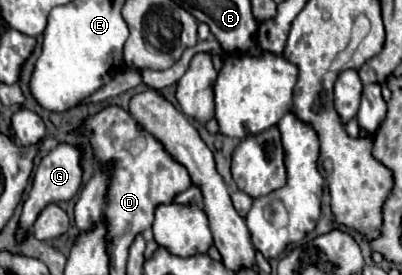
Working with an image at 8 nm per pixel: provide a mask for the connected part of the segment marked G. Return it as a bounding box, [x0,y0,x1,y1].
[20,142,82,234]

